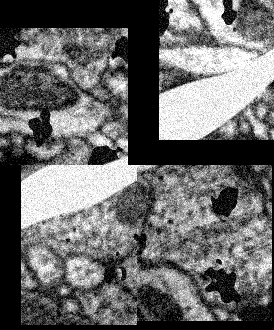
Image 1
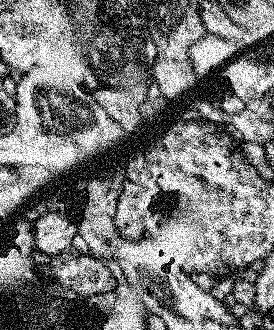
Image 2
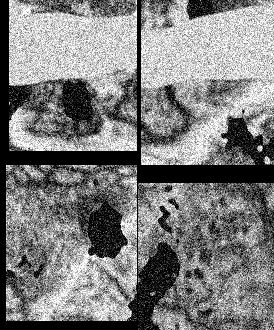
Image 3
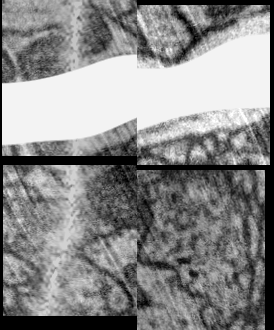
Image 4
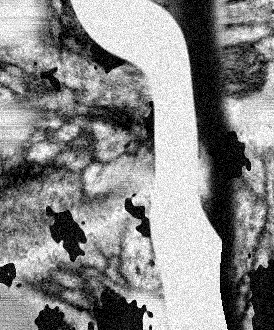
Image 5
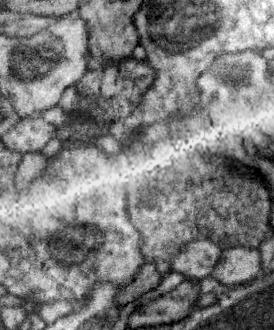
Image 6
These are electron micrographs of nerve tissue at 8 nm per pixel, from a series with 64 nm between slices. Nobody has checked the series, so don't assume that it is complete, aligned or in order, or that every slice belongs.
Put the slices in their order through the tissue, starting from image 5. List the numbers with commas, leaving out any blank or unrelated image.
5, 6, 2, 1, 3, 4

